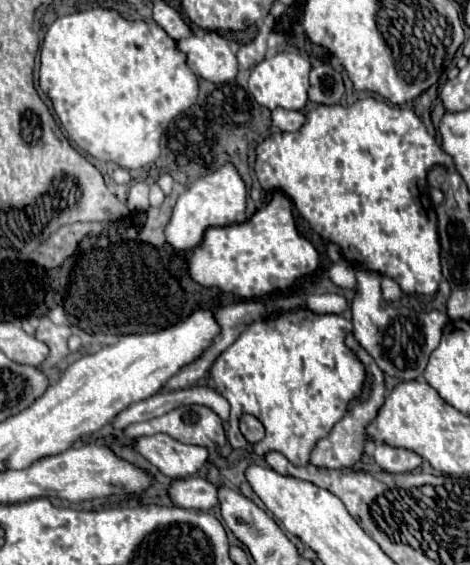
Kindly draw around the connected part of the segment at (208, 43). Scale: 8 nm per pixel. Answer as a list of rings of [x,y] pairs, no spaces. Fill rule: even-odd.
[[[197,28],[191,37],[179,39],[177,47],[185,53],[187,67],[205,81],[227,83],[237,75],[237,59],[217,31]]]

